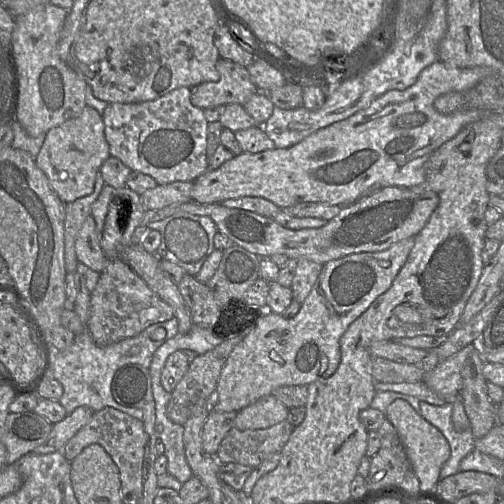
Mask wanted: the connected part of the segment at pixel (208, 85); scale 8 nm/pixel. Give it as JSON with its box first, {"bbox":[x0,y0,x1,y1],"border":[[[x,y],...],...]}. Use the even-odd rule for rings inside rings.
{"bbox":[191,58,261,109],"border":[[[220,58],[216,63],[217,82],[204,82],[191,89],[191,103],[208,109],[227,104],[244,105],[255,93],[261,92],[252,82],[247,67]]]}

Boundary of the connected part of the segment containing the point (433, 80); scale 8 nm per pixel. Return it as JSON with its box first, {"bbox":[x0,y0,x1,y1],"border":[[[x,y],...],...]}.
{"bbox":[192,61,489,209],"border":[[[436,61],[424,68],[417,81],[407,89],[387,91],[367,108],[319,129],[294,146],[275,147],[259,153],[242,152],[219,168],[206,171],[193,182],[192,201],[214,204],[249,196],[267,199],[280,209],[303,202],[348,206],[380,188],[418,186],[425,182],[425,163],[430,155],[466,125],[480,120],[486,114],[479,109],[441,114],[434,108],[434,101],[446,93],[467,91],[477,86],[488,76],[489,71],[489,68],[482,66],[458,68]]]}

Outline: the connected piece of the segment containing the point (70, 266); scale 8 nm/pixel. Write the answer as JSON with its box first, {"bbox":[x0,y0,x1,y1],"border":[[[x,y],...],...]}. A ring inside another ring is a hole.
{"bbox":[64,171,106,273],"border":[[[99,171],[93,192],[65,205],[64,259],[67,273],[77,271],[79,261],[76,255],[75,241],[86,218],[91,216],[92,204],[97,200],[104,185],[106,184]]]}

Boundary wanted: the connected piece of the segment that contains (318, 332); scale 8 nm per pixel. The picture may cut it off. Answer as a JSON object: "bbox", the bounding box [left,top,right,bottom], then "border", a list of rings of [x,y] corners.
{"bbox":[212,237,415,412],"border":[[[409,237],[393,244],[390,248],[384,251],[357,253],[345,256],[340,259],[329,261],[323,265],[322,271],[320,272],[318,279],[313,285],[309,295],[302,303],[301,308],[296,316],[287,319],[280,314],[264,311],[264,313],[258,319],[257,323],[251,329],[248,335],[234,348],[225,366],[223,367],[220,374],[220,378],[217,383],[215,394],[212,398],[212,410],[216,412],[231,412],[231,411],[239,412],[240,410],[253,404],[260,398],[272,394],[272,392],[278,387],[296,386],[296,385],[308,386],[310,383],[314,381],[328,378],[332,374],[334,374],[337,368],[339,367],[341,361],[340,338],[345,333],[347,328],[369,308],[369,306],[374,302],[374,300],[376,300],[376,298],[385,293],[391,287],[395,277],[397,276],[400,269],[407,261],[407,258],[414,246],[414,243],[415,243],[415,237]]]}

